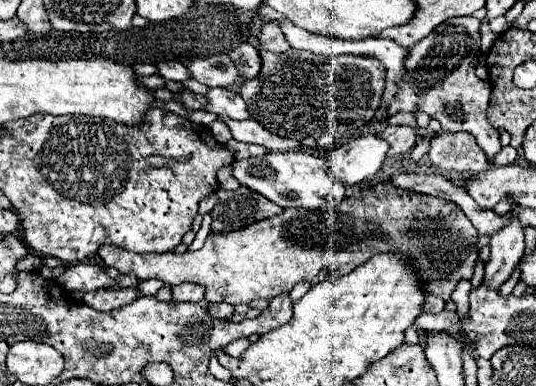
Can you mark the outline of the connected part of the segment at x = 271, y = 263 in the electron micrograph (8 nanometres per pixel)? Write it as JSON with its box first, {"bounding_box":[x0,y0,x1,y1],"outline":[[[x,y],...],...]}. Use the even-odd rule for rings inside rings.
{"bounding_box":[97,182,477,304],"outline":[[[379,182],[371,190],[361,190],[359,196],[349,196],[341,204],[321,206],[317,210],[291,208],[283,210],[279,216],[255,222],[241,230],[231,232],[209,232],[205,246],[197,252],[155,252],[155,254],[133,254],[119,246],[101,246],[97,254],[107,266],[117,268],[121,274],[135,276],[139,280],[157,278],[169,286],[181,282],[193,282],[205,286],[207,302],[227,302],[227,304],[249,304],[251,300],[265,298],[271,300],[277,294],[291,292],[291,288],[305,280],[309,284],[323,282],[333,276],[349,274],[355,266],[367,262],[377,252],[403,252],[411,254],[421,280],[425,282],[425,290],[433,296],[443,298],[445,302],[451,298],[457,282],[461,278],[471,278],[473,264],[477,260],[477,250],[473,250],[477,238],[477,230],[461,212],[461,208],[443,198],[435,198],[429,194],[419,194],[413,190],[395,188],[391,182]]]}

